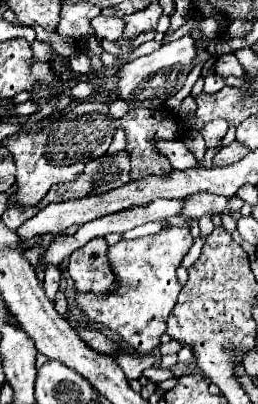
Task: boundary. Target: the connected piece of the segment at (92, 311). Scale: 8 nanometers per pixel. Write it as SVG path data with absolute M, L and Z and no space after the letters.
M167 229L157 235L147 235L133 241L119 241L109 247L107 259L115 275L115 287L109 293L75 293L75 303L81 313L95 323L119 333L137 353L151 353L167 329L167 317L177 303L181 285L177 283L177 267L183 255L193 245L189 229Z

